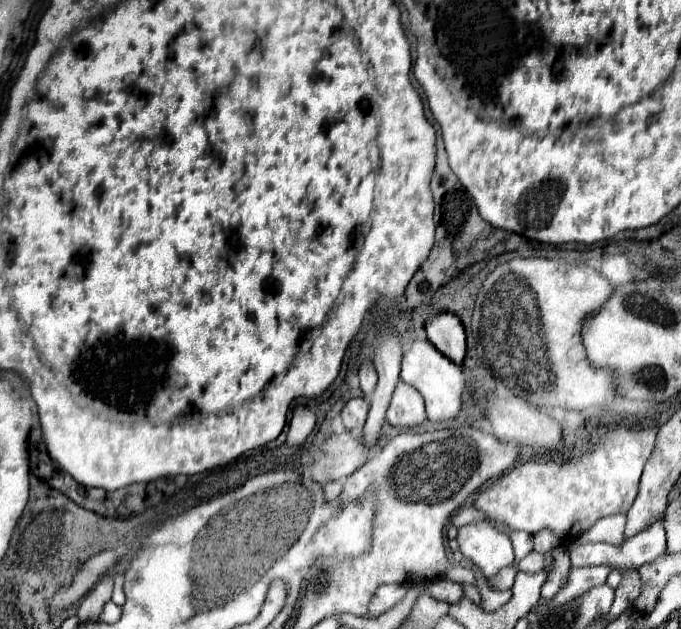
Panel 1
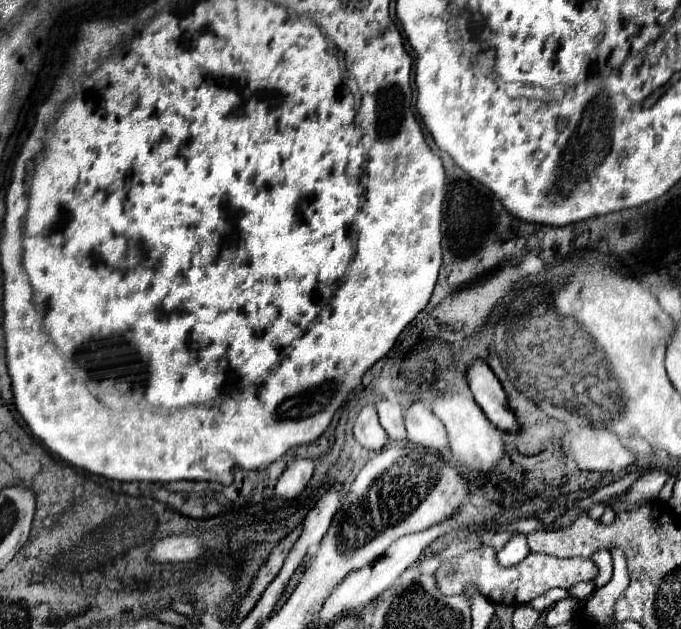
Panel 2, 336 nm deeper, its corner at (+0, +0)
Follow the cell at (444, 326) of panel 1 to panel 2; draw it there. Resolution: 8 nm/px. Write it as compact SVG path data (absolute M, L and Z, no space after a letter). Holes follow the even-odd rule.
M473 361L467 371L467 381L473 391L475 401L485 411L487 419L507 433L519 431L519 421L509 409L507 395L499 383L499 379L493 375L493 371L487 367L485 361Z

